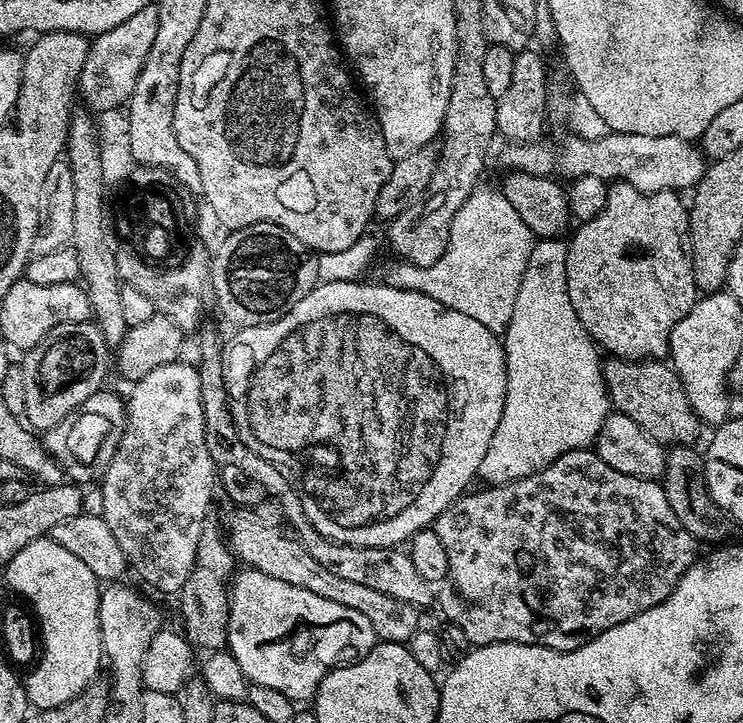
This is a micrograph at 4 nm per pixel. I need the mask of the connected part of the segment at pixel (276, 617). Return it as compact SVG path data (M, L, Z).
M249 567L237 571L230 581L226 648L237 660L249 684L271 686L294 702L311 701L326 673L370 654L377 642L378 637L370 621L363 614L358 614L358 610L350 610L339 602L329 602L310 590L290 586L290 582L270 578L270 574L262 574Z

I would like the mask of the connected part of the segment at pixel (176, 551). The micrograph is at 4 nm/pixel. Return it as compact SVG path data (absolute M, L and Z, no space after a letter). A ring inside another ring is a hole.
M180 359L170 362L168 365L158 366L150 374L146 374L141 380L135 381L131 385L132 393L126 396L126 411L128 417L124 423L124 433L118 442L118 450L115 451L114 458L103 476L100 486L102 486L102 509L100 514L108 524L112 534L114 534L118 545L121 547L127 563L149 584L152 588L157 588L160 592L179 593L180 587L190 578L190 570L196 561L198 554L198 538L202 538L205 520L209 519L208 507L212 504L212 487L215 489L218 484L216 467L210 458L210 450L206 450L206 438L204 437L204 423L202 422L202 386L200 385L199 371L183 364Z

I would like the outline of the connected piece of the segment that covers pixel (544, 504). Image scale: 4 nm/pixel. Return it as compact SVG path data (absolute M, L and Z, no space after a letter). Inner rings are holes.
M579 448L573 452L562 454L550 466L530 474L526 478L518 478L509 484L494 484L481 487L481 492L475 490L459 496L451 506L442 510L442 514L434 522L434 529L446 550L449 569L444 580L438 584L438 604L440 612L447 623L458 626L462 634L466 634L469 645L482 644L541 644L544 648L553 648L559 652L569 652L580 648L588 640L598 634L650 610L661 604L678 586L680 579L690 570L698 559L696 547L698 541L691 536L678 522L674 510L670 510L670 502L666 502L663 483L656 480L643 480L630 474L621 474L614 466L606 466L602 458L598 458L595 450Z

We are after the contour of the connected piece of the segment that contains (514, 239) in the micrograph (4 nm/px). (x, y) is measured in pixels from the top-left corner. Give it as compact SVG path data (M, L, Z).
M478 186L459 207L450 226L450 238L441 258L428 267L395 261L384 276L396 289L414 290L444 306L469 315L497 334L509 326L514 303L535 244L535 234L523 222L506 196L497 187Z

